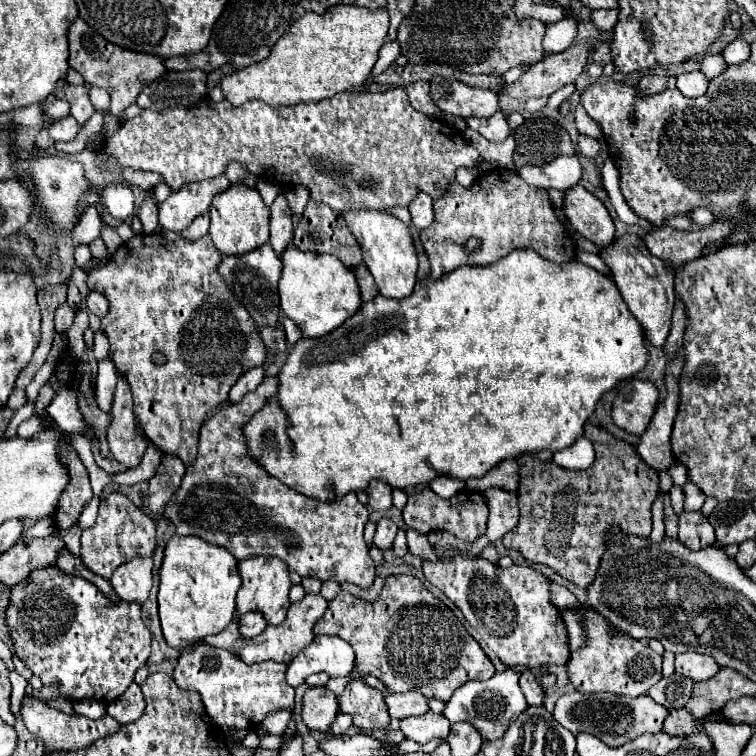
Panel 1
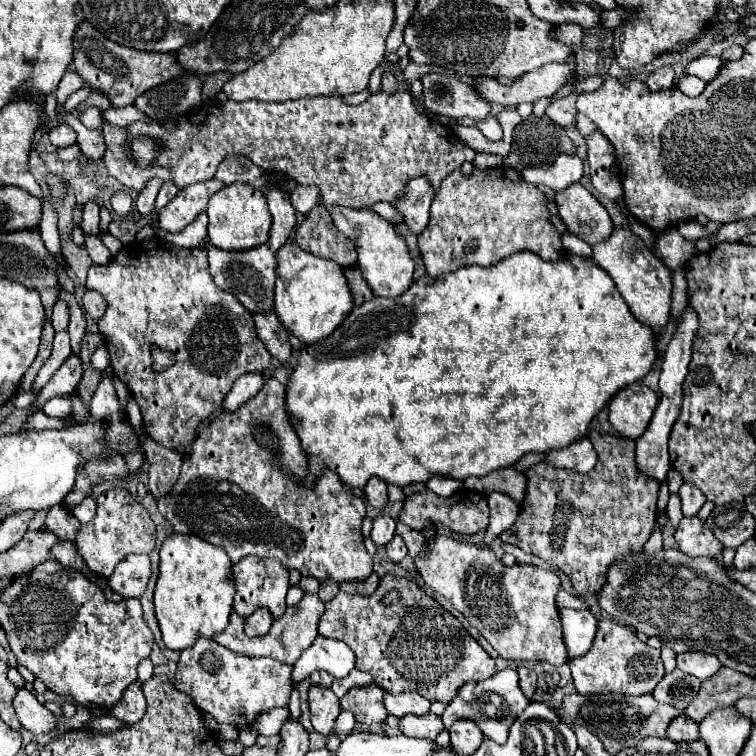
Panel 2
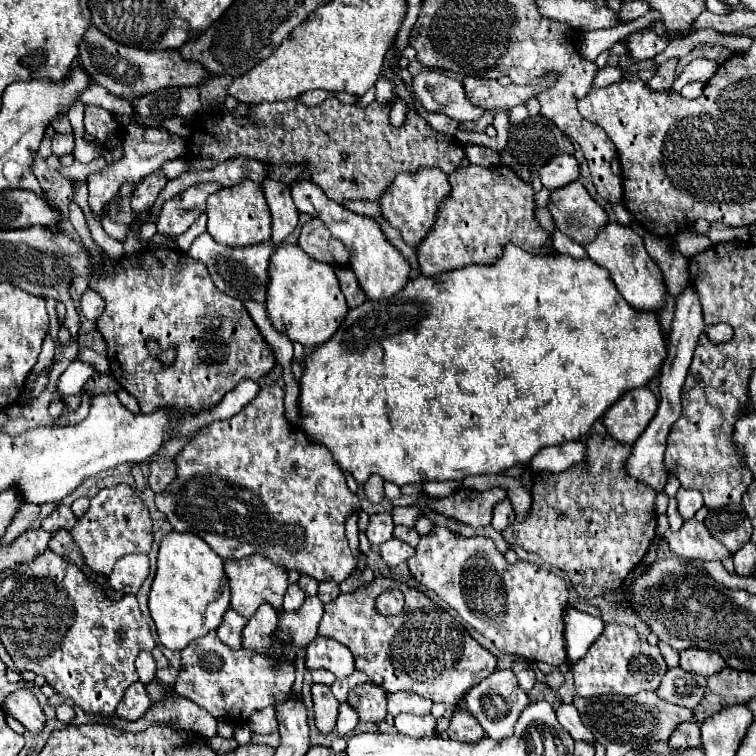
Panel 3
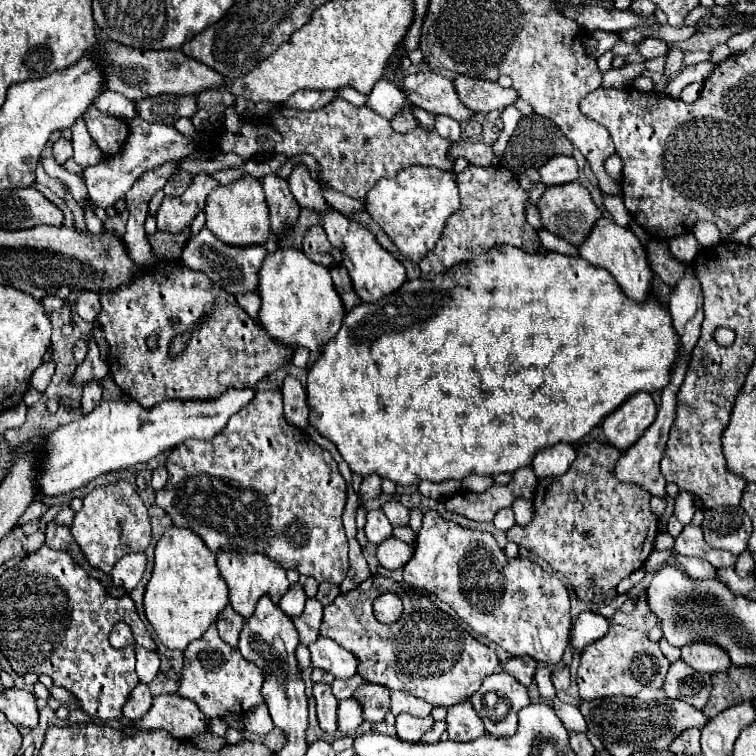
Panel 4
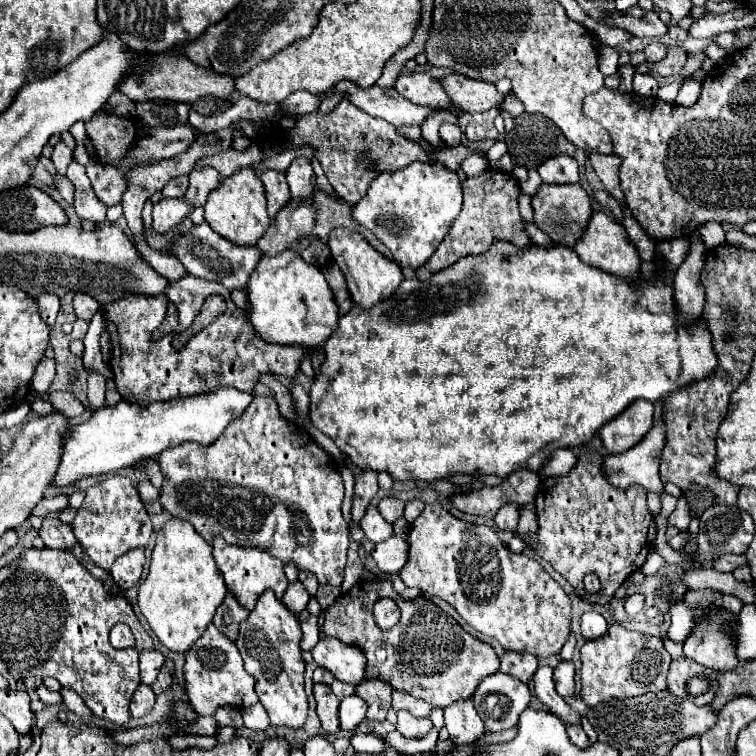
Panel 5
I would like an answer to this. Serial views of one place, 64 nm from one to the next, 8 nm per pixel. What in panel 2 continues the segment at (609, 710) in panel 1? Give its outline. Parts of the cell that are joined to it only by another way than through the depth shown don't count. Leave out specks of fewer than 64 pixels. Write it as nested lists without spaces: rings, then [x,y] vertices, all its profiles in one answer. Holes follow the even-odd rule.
[[[568,694],[562,704],[556,708],[558,718],[568,726],[586,726],[592,734],[596,734],[604,748],[610,754],[620,752],[622,748],[632,746],[636,740],[644,736],[666,736],[666,728],[672,718],[678,714],[676,708],[668,704],[660,704],[652,698],[652,694],[642,696],[624,696],[624,694],[596,694],[596,696],[580,696]]]

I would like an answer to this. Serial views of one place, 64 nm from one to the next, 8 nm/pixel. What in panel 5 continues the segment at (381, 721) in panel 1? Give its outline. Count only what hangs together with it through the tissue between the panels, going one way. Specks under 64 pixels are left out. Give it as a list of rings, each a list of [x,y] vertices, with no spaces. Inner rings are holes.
[[[366,680],[356,686],[356,694],[368,704],[368,718],[370,720],[384,720],[386,712],[390,710],[390,692],[392,686],[380,680]]]

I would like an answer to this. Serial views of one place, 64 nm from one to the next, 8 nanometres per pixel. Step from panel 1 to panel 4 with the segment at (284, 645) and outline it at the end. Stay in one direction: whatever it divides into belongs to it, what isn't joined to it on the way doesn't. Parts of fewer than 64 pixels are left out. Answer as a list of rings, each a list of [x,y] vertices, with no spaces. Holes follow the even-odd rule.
[[[310,598],[306,602],[306,608],[300,616],[296,616],[296,630],[298,630],[298,638],[300,644],[308,646],[318,638],[318,628],[322,622],[322,604],[316,598]],[[228,604],[220,612],[216,628],[218,628],[220,638],[226,640],[226,644],[230,644],[232,648],[238,648],[238,634],[240,634],[242,624],[244,624],[244,616],[240,616],[238,612],[234,612],[234,608]]]

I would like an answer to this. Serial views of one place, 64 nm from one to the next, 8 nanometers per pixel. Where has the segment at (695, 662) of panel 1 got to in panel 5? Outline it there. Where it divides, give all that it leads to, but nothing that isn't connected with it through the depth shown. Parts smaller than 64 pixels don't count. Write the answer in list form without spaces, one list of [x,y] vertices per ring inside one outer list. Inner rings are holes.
[[[714,612],[710,616],[706,616],[696,628],[694,632],[686,638],[684,642],[684,656],[698,662],[700,666],[712,668],[712,670],[732,670],[738,666],[738,658],[734,654],[734,638],[730,636],[730,622],[734,618],[726,612],[726,620],[724,616],[720,616],[720,612]]]

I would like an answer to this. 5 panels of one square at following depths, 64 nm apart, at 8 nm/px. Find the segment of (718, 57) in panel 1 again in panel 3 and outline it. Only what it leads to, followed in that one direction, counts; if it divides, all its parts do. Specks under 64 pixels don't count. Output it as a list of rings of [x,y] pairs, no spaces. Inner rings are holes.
[[[696,58],[696,60],[692,60],[692,62],[684,68],[684,72],[682,72],[680,76],[676,76],[672,90],[674,90],[674,92],[680,92],[680,88],[682,88],[684,84],[694,82],[694,80],[708,82],[708,80],[714,76],[716,68],[718,68],[718,62],[708,60],[708,58]]]

